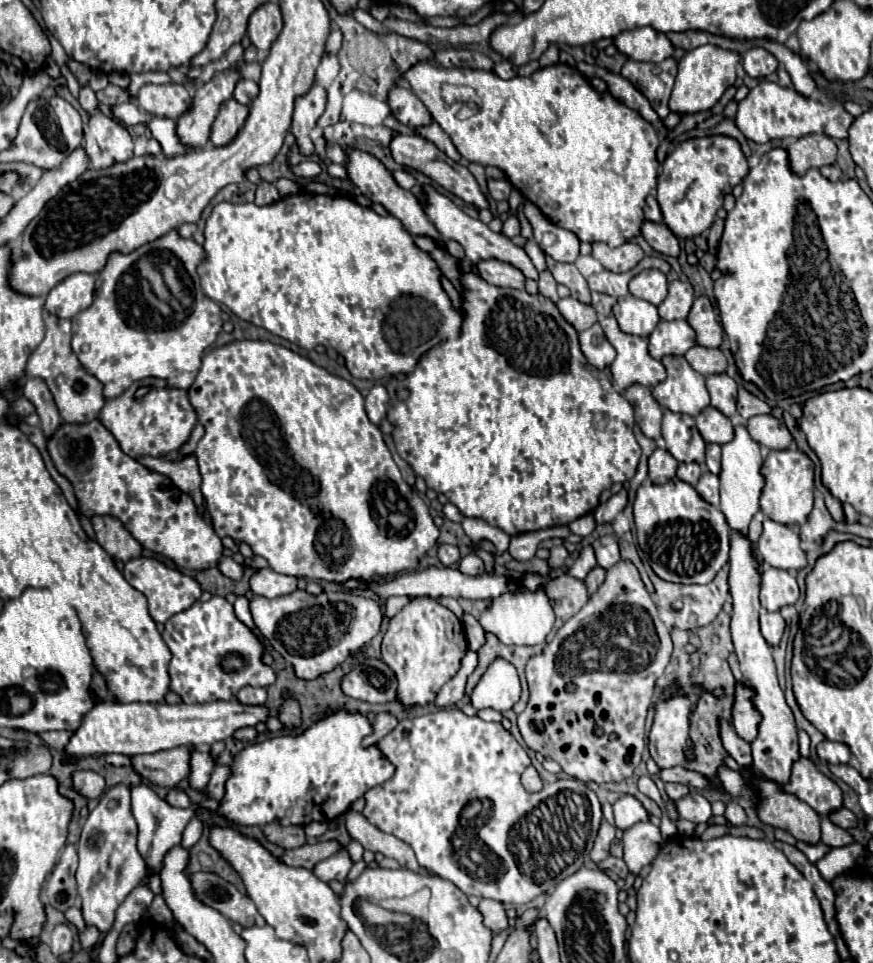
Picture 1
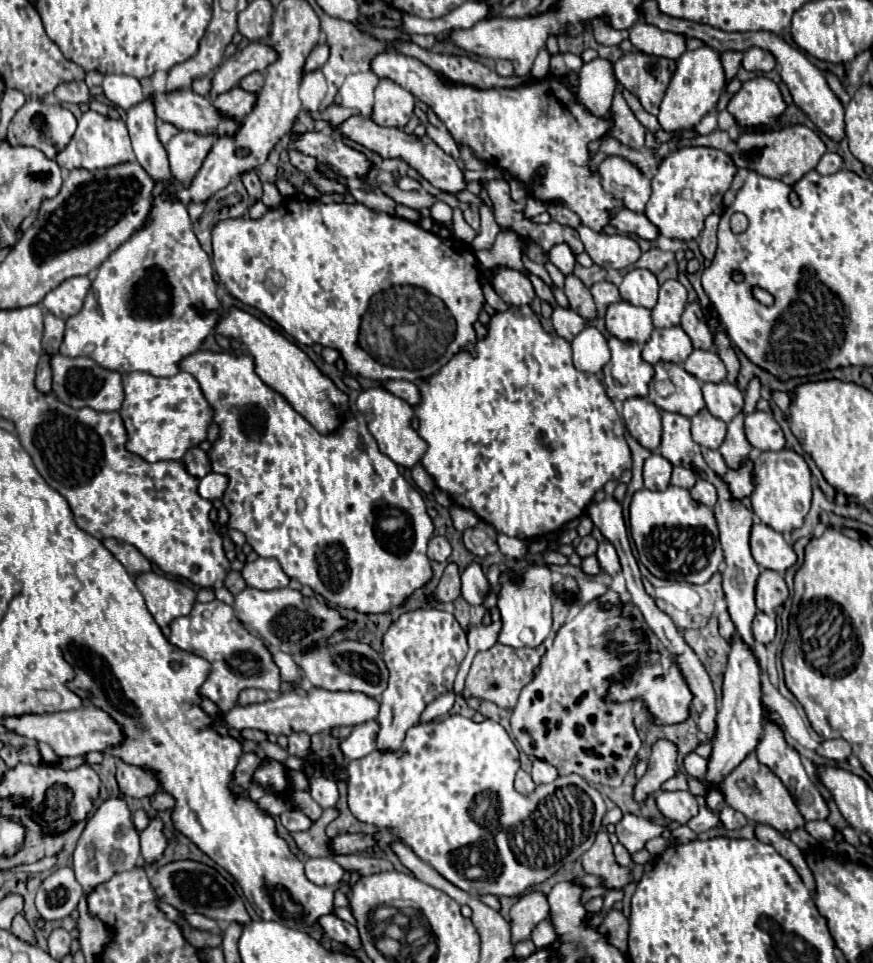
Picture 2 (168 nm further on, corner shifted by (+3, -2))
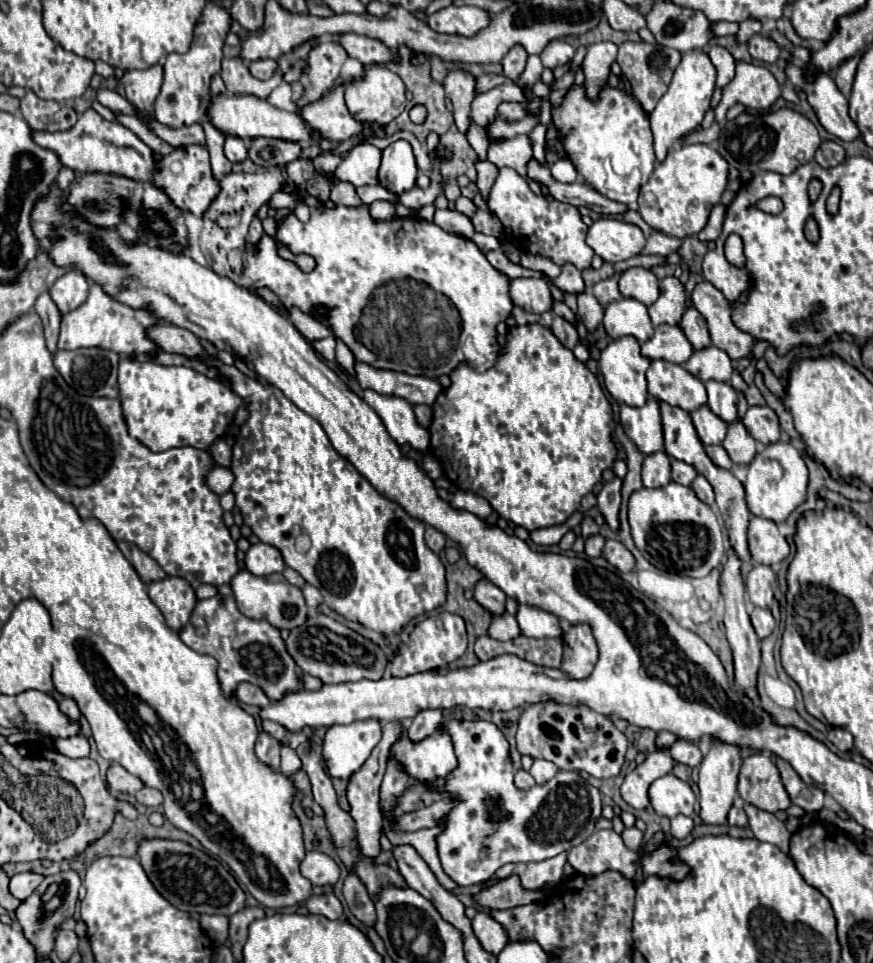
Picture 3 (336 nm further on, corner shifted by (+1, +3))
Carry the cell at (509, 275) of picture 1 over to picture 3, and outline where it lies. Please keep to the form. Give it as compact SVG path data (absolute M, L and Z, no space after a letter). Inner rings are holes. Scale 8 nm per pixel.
M534 277L512 279L510 297L512 297L514 305L522 307L528 313L536 313L536 315L550 311L552 303L554 303L548 283L544 279L534 279Z

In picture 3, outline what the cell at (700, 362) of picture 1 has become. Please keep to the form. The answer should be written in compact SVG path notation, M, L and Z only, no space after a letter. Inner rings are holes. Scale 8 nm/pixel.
M710 345L702 351L694 351L692 357L684 363L684 369L700 381L728 381L734 371L732 359L716 345Z

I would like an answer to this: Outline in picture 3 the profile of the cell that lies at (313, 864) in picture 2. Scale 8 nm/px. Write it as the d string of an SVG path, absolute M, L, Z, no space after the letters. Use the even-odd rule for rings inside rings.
M310 851L306 853L304 861L300 863L300 873L318 887L324 885L334 885L340 877L340 869L336 865L336 861L320 851Z

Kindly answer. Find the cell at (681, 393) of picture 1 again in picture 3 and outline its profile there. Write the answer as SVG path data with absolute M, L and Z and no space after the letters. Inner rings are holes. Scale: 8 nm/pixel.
M652 361L646 377L648 393L660 401L682 407L684 411L696 411L706 403L704 383L680 365Z

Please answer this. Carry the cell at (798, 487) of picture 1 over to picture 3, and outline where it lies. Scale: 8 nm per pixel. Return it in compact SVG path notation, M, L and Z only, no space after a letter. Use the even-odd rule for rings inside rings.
M770 443L748 465L748 479L744 483L746 505L756 517L782 523L802 501L806 501L806 487L808 469L800 451L790 443Z

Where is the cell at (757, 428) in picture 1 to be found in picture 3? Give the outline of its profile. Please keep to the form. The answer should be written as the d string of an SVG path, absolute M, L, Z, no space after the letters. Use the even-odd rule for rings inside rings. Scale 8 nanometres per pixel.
M748 407L742 423L750 437L764 445L776 443L780 437L780 423L770 407Z

